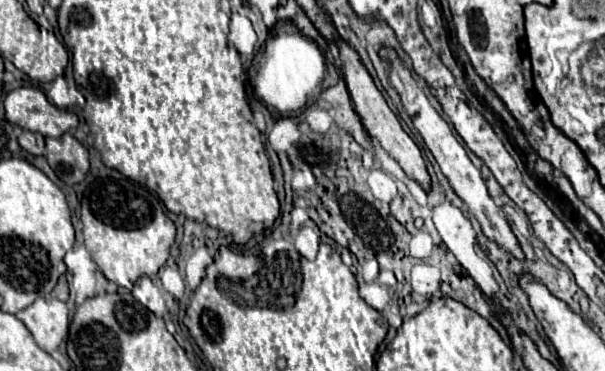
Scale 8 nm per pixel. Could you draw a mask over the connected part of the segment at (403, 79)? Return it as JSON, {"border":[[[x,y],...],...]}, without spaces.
{"border":[[[380,47],[378,55],[388,63],[388,79],[390,79],[390,85],[398,91],[398,95],[400,95],[400,99],[402,99],[402,105],[404,105],[408,117],[412,119],[416,131],[422,135],[426,147],[432,151],[436,163],[440,165],[440,171],[446,175],[446,179],[450,181],[450,185],[452,185],[452,189],[456,191],[456,195],[466,203],[468,213],[478,219],[478,223],[480,223],[480,227],[482,227],[482,233],[484,233],[492,243],[500,245],[506,253],[510,253],[510,255],[516,257],[518,261],[524,261],[524,251],[522,251],[516,235],[512,233],[512,229],[510,229],[510,225],[508,225],[508,221],[506,221],[504,211],[502,211],[502,209],[492,201],[492,197],[488,195],[488,189],[486,189],[486,183],[484,183],[480,171],[472,165],[472,161],[468,159],[464,147],[454,139],[448,123],[434,111],[434,107],[432,107],[430,101],[426,99],[424,91],[418,87],[418,83],[416,83],[414,77],[410,75],[404,59],[400,59],[398,53],[396,53],[392,47]]]}

